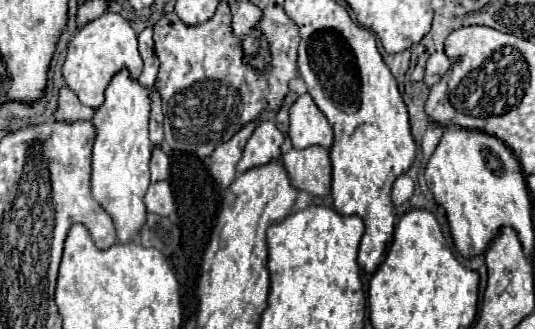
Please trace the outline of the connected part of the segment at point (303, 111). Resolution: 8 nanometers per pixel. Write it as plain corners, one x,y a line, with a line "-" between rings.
308,93
298,97
290,109
288,135
296,149
306,149
312,145
330,149
334,143
334,133
332,133
328,119
316,107
316,103
312,101
312,97

